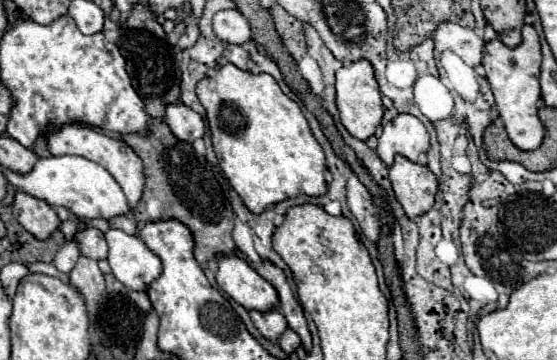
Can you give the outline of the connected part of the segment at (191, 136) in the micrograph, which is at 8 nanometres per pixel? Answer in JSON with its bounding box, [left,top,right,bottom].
[164,103,206,143]

